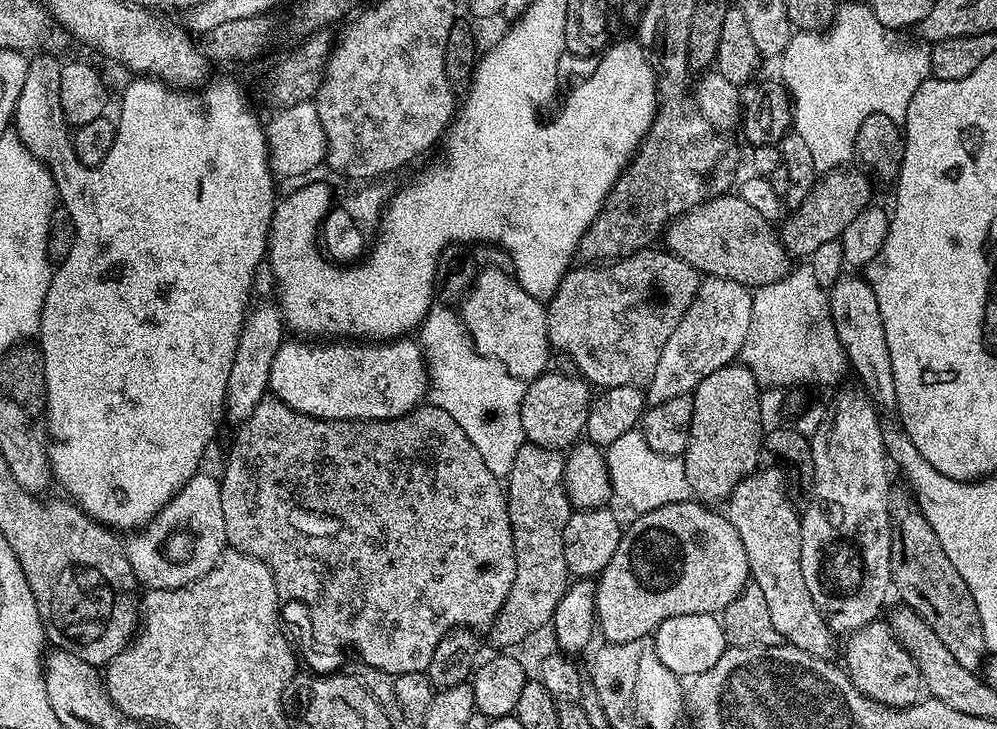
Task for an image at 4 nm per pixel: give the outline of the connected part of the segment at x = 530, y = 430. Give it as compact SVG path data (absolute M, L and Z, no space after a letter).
M547 370L525 387L520 413L527 443L568 450L584 436L588 407L592 405L594 392L587 380L571 375Z

